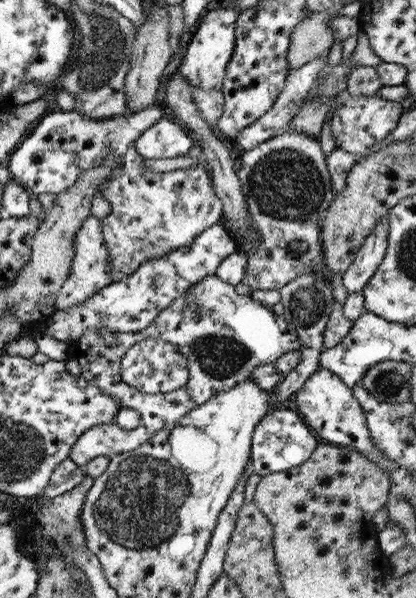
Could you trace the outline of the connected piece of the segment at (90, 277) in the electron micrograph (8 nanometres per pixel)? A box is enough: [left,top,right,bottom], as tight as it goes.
[55,216,113,309]

